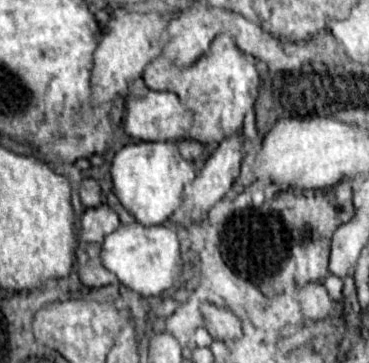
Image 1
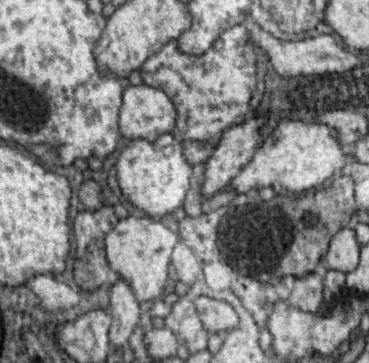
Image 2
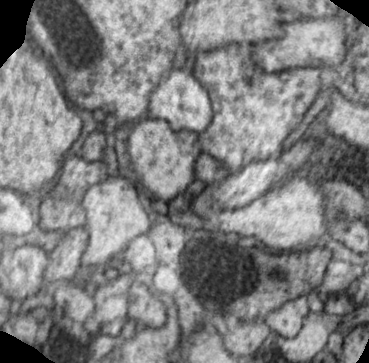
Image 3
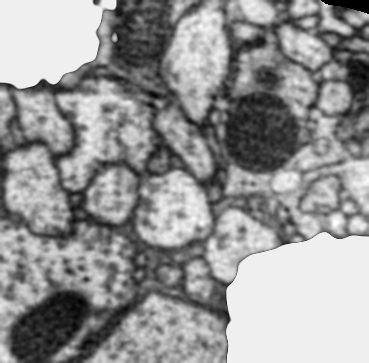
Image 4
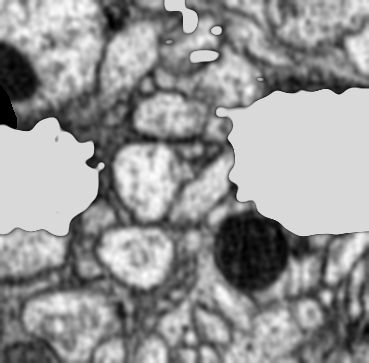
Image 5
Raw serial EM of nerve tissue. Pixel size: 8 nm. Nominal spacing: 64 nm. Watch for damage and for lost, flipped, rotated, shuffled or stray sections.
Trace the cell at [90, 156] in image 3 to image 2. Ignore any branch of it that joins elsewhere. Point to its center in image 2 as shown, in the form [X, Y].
[91, 194]

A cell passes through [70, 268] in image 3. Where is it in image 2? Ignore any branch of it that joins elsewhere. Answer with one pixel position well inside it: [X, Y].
[125, 309]

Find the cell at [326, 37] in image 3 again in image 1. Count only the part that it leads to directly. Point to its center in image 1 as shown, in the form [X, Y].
[192, 31]

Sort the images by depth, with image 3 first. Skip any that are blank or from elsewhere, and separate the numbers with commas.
3, 2, 4, 1, 5

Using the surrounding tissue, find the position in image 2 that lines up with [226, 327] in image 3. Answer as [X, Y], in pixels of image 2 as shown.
[284, 287]

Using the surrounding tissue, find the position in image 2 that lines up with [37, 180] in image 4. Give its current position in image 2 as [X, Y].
[144, 38]

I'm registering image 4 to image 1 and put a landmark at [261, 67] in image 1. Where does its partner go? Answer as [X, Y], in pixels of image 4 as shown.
[101, 73]

